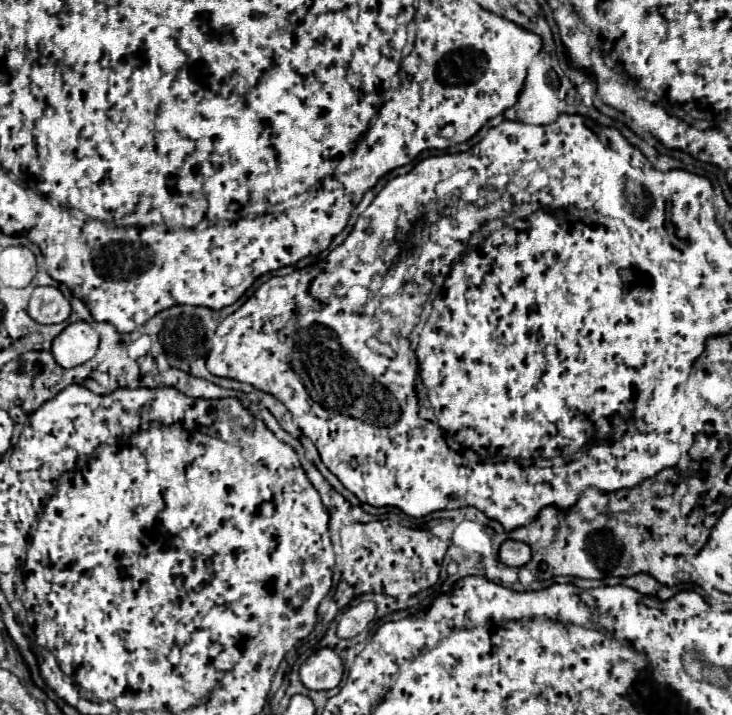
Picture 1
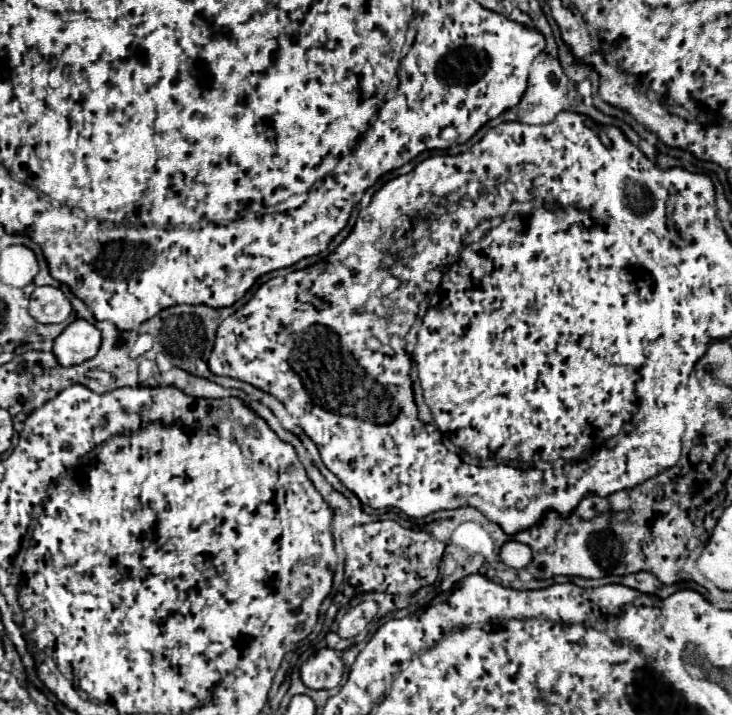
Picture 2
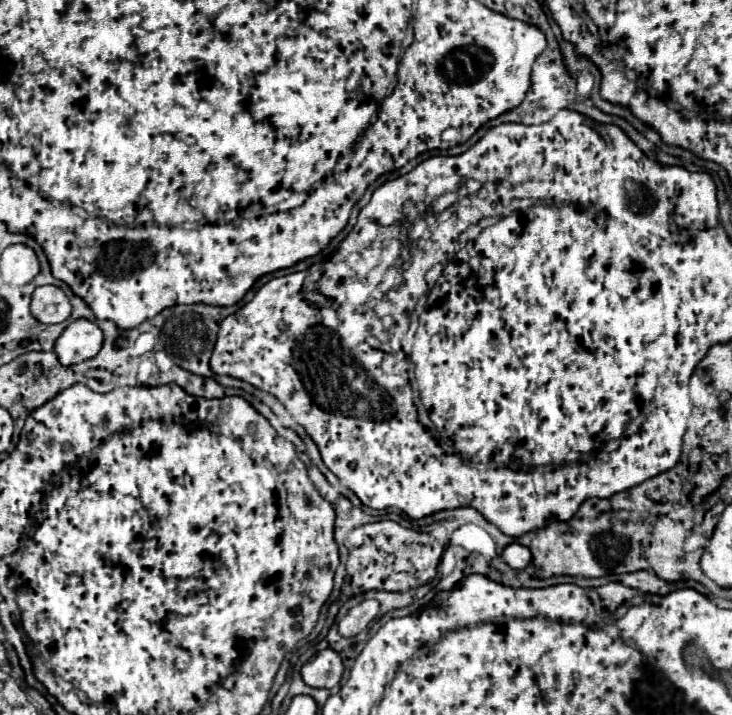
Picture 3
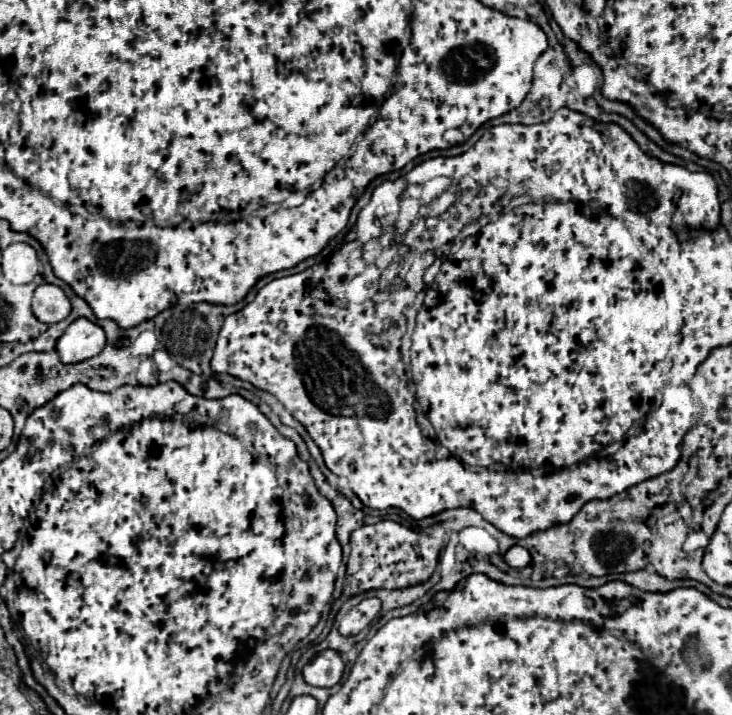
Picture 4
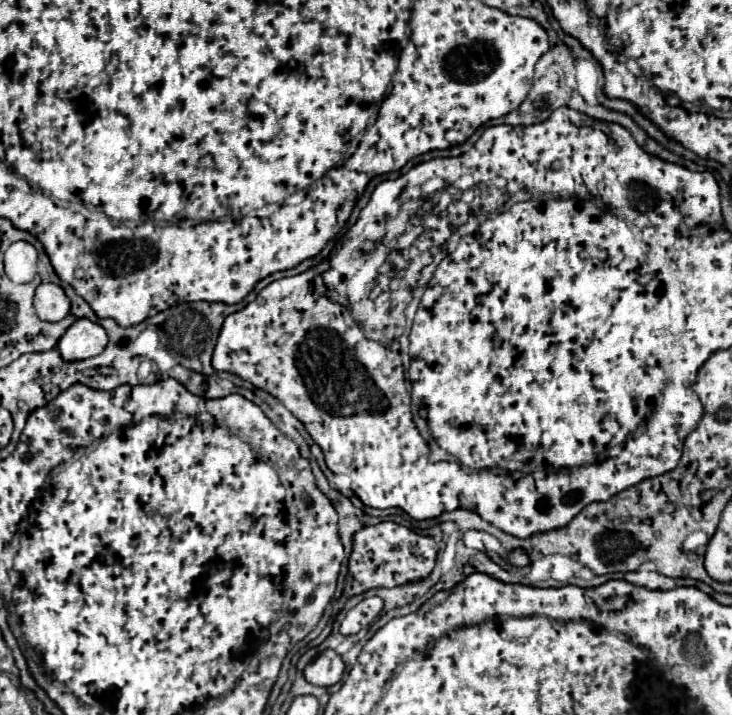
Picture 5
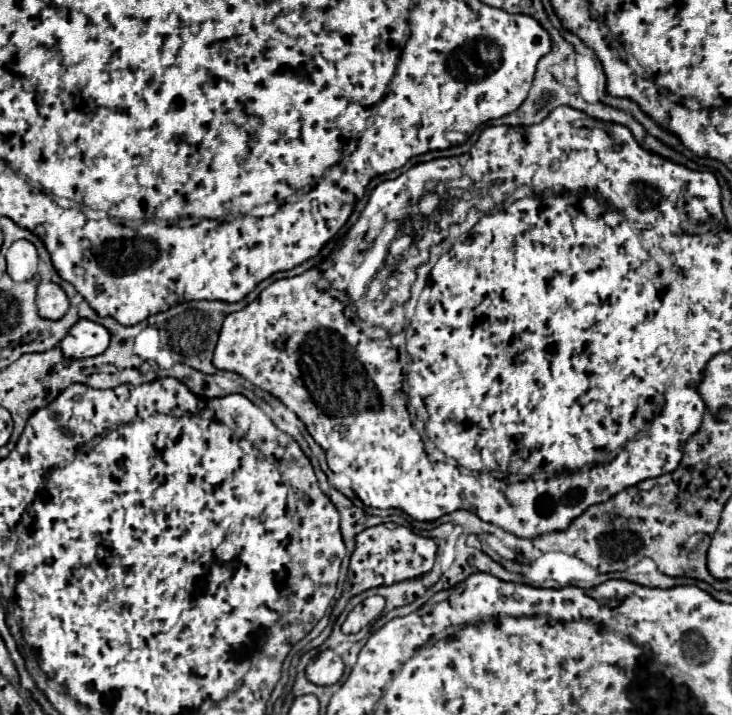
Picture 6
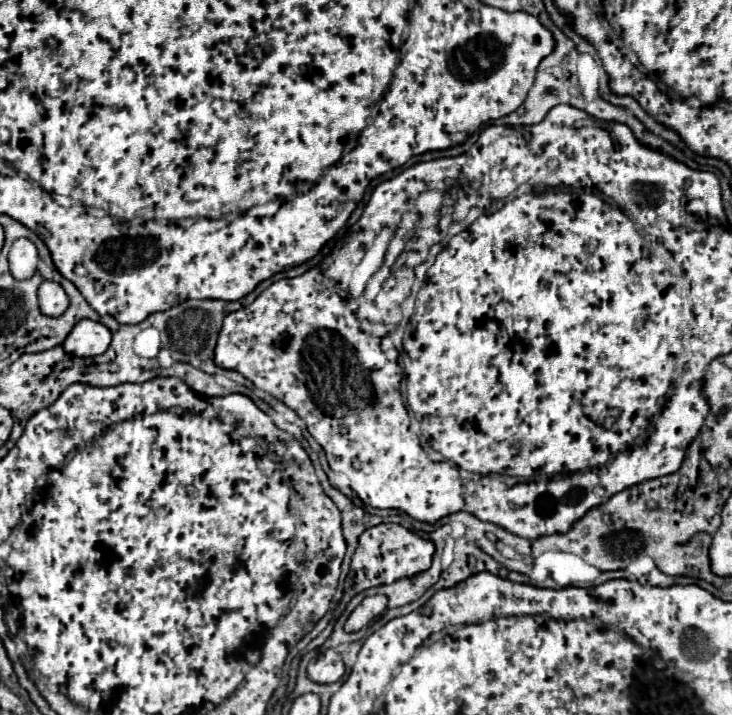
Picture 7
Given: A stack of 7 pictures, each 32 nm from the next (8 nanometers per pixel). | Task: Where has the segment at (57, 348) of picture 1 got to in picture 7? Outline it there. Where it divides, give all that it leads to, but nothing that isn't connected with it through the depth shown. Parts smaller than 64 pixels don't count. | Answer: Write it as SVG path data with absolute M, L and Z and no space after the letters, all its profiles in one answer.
M80 320L68 338L62 342L62 348L70 356L78 358L88 358L88 356L98 356L104 354L110 346L112 334L110 330L94 320Z

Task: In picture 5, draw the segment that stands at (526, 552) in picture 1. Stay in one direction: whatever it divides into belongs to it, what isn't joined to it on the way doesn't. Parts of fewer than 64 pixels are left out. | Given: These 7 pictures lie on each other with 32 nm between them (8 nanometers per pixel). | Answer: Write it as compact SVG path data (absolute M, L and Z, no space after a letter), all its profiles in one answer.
M514 548L510 554L508 554L508 564L512 564L512 566L526 566L526 564L530 564L530 558L528 558L528 554L522 550L522 548Z

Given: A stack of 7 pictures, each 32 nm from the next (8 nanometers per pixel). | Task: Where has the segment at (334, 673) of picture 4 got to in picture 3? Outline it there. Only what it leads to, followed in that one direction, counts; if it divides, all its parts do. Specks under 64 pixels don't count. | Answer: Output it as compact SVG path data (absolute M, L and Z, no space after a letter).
M326 648L302 666L302 680L312 688L334 688L340 684L344 664L338 652Z

